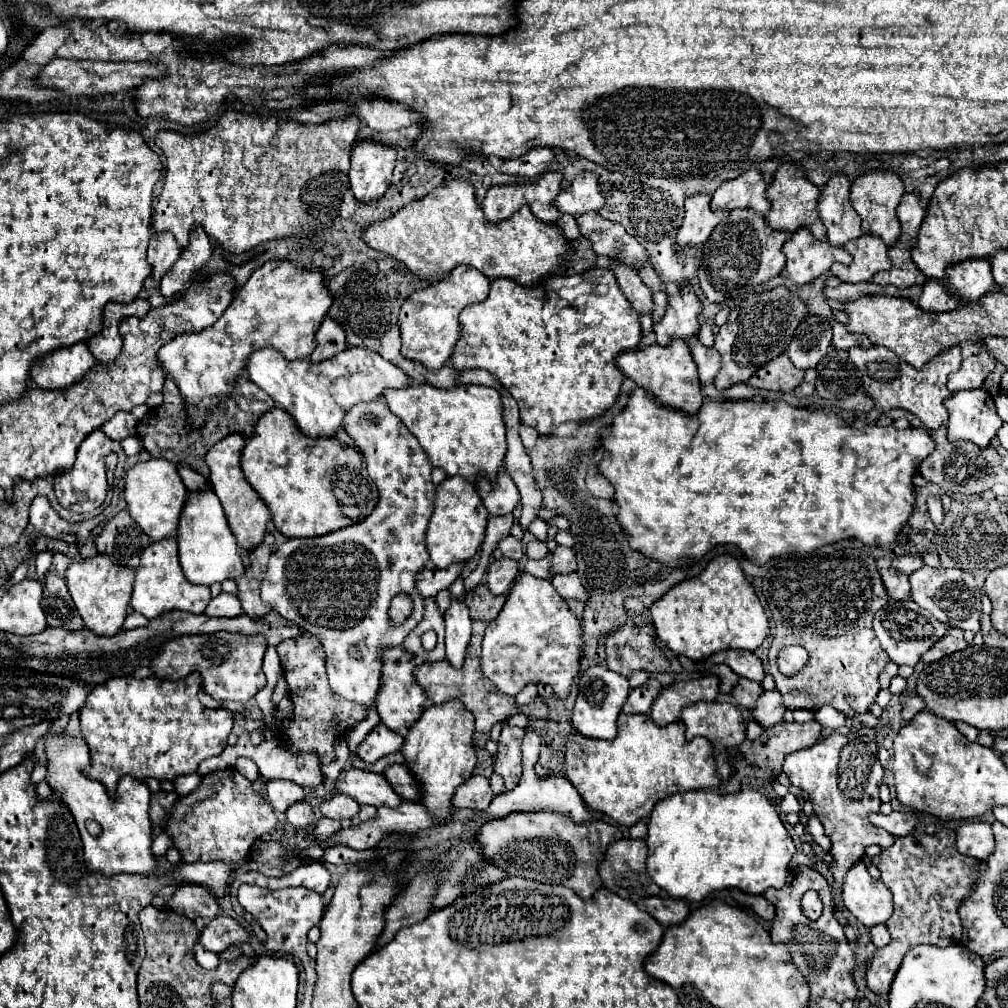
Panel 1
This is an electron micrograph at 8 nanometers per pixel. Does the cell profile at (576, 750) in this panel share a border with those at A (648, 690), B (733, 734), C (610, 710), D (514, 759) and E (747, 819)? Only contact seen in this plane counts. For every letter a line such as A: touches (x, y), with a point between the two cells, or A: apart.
A: touches (635, 712)
B: touches (696, 736)
C: touches (602, 738)
D: apart
E: touches (675, 793)

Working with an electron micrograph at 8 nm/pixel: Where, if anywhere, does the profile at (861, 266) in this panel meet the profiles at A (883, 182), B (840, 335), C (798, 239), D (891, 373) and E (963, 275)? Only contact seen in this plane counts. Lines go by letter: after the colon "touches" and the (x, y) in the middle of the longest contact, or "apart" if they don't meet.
A: touches (878, 237)
B: apart
C: touches (842, 262)
D: apart
E: apart

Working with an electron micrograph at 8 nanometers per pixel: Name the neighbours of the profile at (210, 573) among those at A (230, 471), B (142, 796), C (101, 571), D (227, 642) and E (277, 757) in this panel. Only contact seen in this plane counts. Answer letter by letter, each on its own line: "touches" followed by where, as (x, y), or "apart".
A: touches (226, 518)
B: apart
C: apart
D: apart
E: apart

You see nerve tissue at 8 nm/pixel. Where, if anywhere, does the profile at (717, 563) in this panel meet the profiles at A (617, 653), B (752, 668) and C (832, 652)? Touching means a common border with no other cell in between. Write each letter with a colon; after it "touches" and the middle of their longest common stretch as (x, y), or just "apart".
A: touches (662, 640)
B: touches (727, 649)
C: touches (762, 600)

